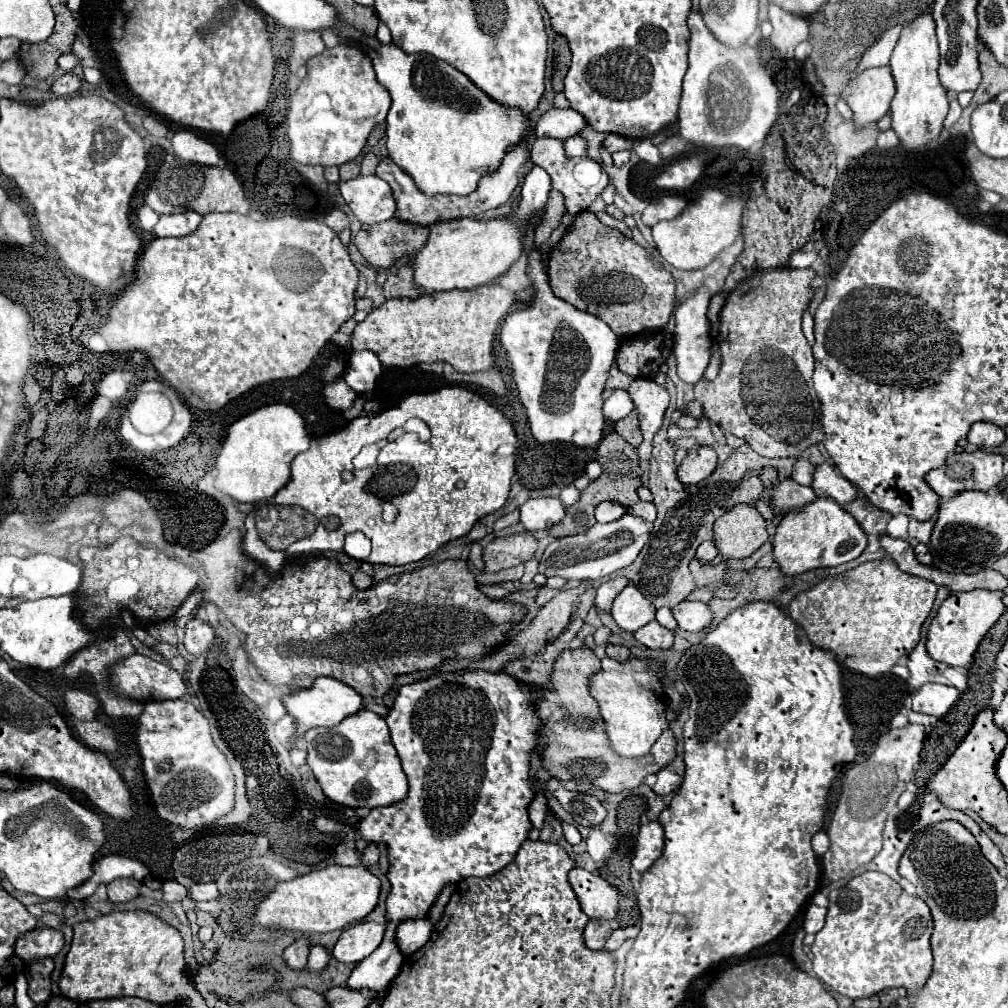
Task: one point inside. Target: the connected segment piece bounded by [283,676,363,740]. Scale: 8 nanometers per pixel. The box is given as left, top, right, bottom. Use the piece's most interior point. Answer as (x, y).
(326, 702)

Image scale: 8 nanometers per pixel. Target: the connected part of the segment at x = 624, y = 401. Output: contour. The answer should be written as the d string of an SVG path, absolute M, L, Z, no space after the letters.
M615 390L603 404L603 414L611 422L619 422L625 416L629 416L633 410L633 402L625 390Z

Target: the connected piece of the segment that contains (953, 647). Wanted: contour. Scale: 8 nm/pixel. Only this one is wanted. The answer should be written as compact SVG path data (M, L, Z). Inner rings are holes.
M971 590L967 594L953 592L941 604L937 616L929 626L929 634L927 634L929 656L953 668L969 668L969 664L973 662L973 654L977 652L977 646L981 644L989 628L1005 612L1005 604L1001 602L1001 596L1003 596L1001 592L991 592L991 590Z

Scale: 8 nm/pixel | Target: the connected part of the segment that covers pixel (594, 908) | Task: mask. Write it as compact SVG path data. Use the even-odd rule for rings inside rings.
M573 868L569 872L569 882L581 904L581 910L589 918L615 920L619 896L617 896L617 890L607 880L583 868Z

